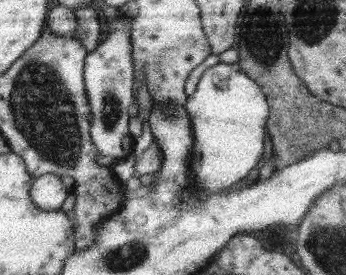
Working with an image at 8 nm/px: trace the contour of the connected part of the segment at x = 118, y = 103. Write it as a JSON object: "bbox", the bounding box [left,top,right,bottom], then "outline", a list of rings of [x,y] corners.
{"bbox":[83,18,135,159],"outline":[[[119,18],[110,24],[110,34],[97,50],[87,54],[83,81],[90,107],[90,136],[102,156],[124,159],[133,152],[135,138],[128,131],[128,107],[133,105],[134,68],[130,45],[131,18]]]}

